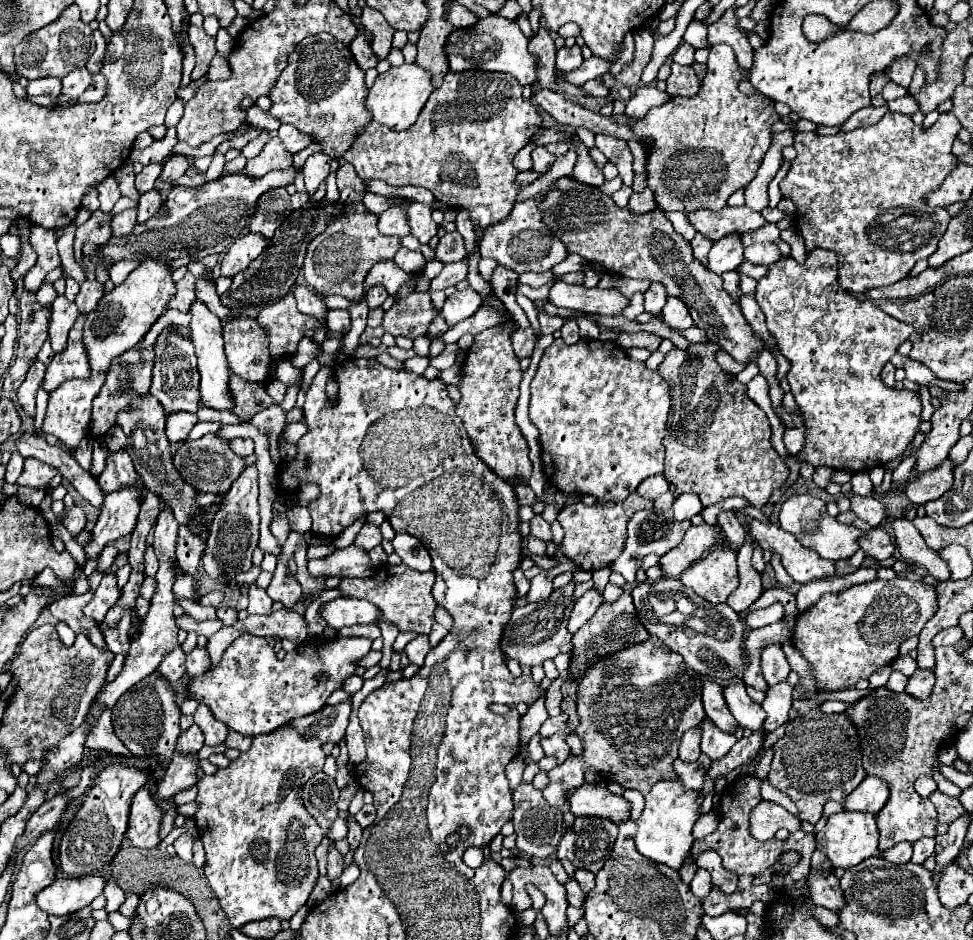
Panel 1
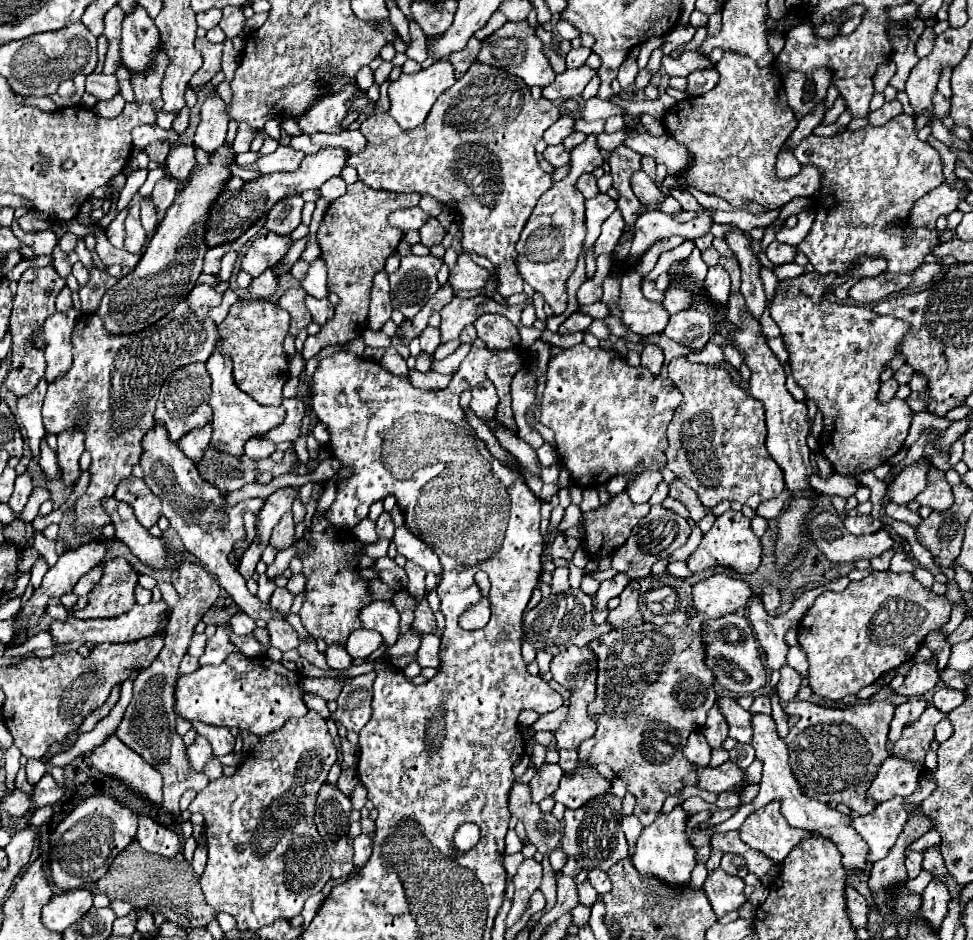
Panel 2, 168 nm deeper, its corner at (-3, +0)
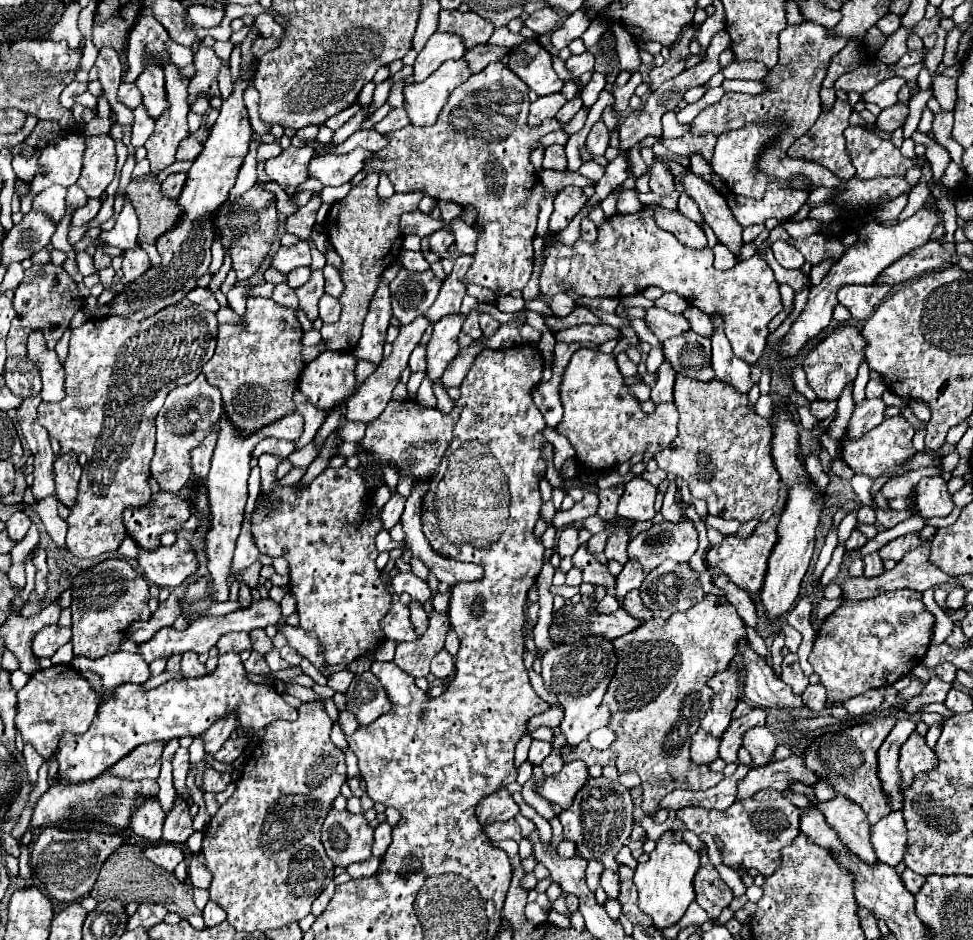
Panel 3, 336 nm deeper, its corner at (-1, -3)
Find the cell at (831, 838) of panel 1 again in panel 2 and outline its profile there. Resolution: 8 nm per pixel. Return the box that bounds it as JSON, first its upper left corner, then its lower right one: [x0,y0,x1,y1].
[852,776,934,862]

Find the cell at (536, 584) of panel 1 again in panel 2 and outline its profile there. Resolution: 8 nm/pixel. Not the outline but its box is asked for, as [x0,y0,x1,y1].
[552,568,568,594]

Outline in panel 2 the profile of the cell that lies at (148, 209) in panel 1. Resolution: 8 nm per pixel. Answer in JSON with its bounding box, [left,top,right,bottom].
[152,178,180,216]

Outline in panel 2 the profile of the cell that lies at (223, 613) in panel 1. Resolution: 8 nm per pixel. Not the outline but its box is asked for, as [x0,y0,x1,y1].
[230,612,256,636]

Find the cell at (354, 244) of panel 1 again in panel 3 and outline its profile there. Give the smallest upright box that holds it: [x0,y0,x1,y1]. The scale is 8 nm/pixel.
[302,173,422,361]

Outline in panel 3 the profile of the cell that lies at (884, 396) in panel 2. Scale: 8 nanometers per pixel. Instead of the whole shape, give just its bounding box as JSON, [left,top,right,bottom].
[846,397,888,439]

